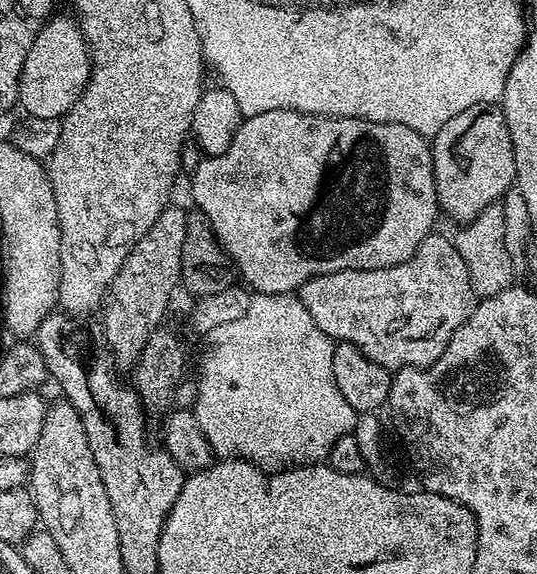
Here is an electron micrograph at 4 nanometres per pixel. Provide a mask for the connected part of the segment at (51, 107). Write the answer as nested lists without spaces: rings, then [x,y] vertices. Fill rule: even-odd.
[[[53,17],[34,37],[20,74],[19,106],[34,118],[60,119],[78,101],[92,74],[92,60],[77,20]]]

